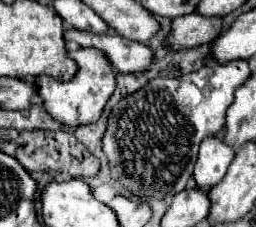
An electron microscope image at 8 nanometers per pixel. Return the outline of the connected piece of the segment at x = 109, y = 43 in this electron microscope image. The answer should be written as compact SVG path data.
M68 30L66 40L74 40L80 46L102 50L116 72L120 74L138 74L150 70L154 62L154 52L146 44L130 42L118 34L86 34L80 30Z

